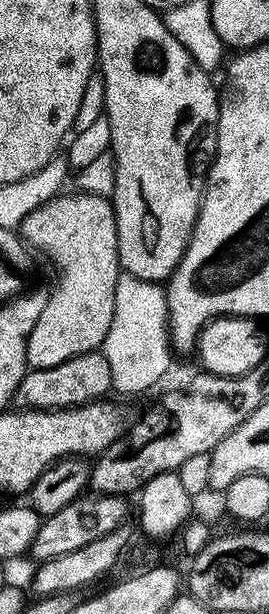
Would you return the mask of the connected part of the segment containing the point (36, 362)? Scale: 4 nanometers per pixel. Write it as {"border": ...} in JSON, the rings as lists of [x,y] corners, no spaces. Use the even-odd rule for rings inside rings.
{"border":[[[72,191],[73,193],[66,195],[61,193],[54,198],[51,198],[43,205],[35,208],[33,212],[29,212],[27,216],[21,221],[19,226],[20,236],[34,249],[39,249],[43,254],[47,255],[50,261],[59,269],[57,275],[57,283],[54,289],[50,290],[47,306],[43,307],[42,314],[39,315],[39,320],[31,329],[31,335],[28,336],[27,343],[27,361],[29,368],[32,369],[46,369],[47,367],[58,366],[59,363],[66,362],[67,359],[78,357],[83,353],[90,353],[98,350],[105,341],[107,331],[110,330],[111,321],[114,319],[114,305],[115,305],[115,286],[121,276],[123,270],[121,268],[121,261],[118,259],[118,229],[115,223],[115,215],[112,202],[101,195],[84,193],[80,191]]]}

